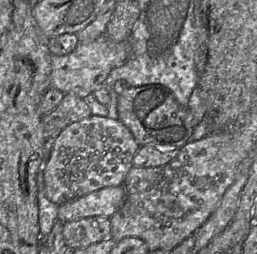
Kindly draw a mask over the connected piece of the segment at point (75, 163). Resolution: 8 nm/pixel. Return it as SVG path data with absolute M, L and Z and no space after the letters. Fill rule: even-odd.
M91 115L65 126L43 165L47 198L61 205L108 186L122 185L140 145L120 121Z

